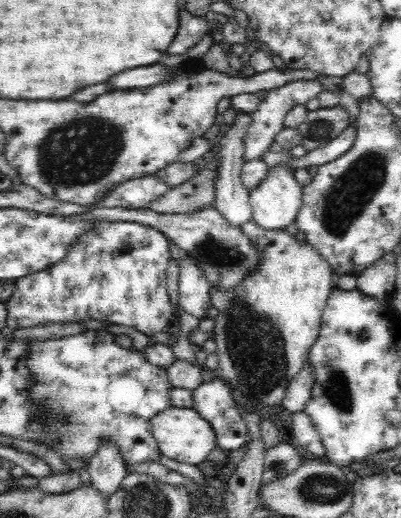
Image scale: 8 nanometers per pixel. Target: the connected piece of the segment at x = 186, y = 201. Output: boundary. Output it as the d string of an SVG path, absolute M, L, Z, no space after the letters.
M217 155L216 161L207 165L199 174L186 180L182 185L178 187L169 188L166 195L158 197L152 205L148 205L148 209L155 211L159 214L179 214L191 211L196 211L200 208L208 207L214 203L214 190L213 190L213 179L215 178L217 168Z

